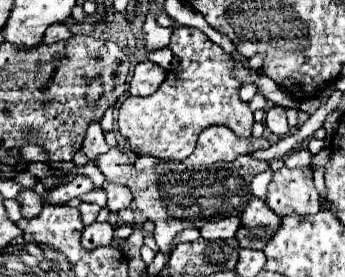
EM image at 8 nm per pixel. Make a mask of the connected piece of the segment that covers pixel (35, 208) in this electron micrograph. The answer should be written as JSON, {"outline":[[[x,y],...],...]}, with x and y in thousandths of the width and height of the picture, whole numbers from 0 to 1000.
{"outline":[[[64,682],[52,704],[46,704],[46,726],[58,733],[64,747],[64,783],[70,791],[99,791],[116,776],[122,762],[122,718],[110,697],[99,697],[93,682]]]}

